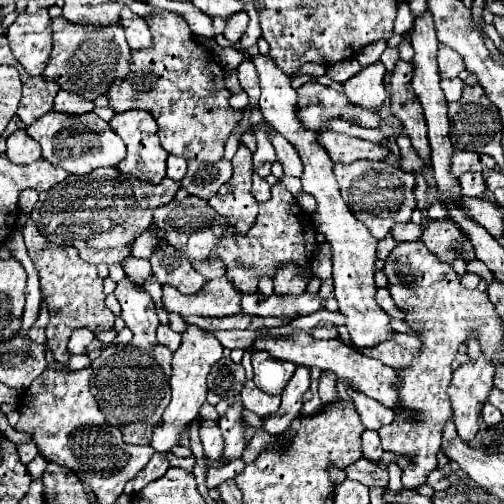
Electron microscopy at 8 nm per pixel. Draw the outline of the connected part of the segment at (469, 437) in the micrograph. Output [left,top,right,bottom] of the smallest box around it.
[448,356,498,442]

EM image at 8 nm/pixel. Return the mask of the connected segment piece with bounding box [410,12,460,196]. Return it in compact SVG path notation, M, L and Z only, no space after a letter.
M424 12L424 16L418 16L414 20L412 32L410 32L410 42L414 48L414 78L412 78L412 88L424 108L424 116L426 116L426 124L428 124L428 140L430 140L430 158L432 158L432 172L438 184L440 192L450 192L452 196L460 194L460 184L458 180L450 174L450 158L452 158L452 144L450 144L450 136L448 136L448 118L446 118L446 100L440 88L440 74L438 74L438 66L436 66L436 50L438 50L438 40L436 40L436 30L434 30L434 22L432 22L432 14Z

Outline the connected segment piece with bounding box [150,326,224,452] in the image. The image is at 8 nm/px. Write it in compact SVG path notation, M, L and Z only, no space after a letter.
M188 326L188 330L182 334L182 346L174 352L174 358L172 358L172 376L170 376L172 400L166 406L162 420L154 428L154 436L150 440L150 446L156 452L168 452L170 448L178 446L182 430L198 418L198 410L206 402L206 392L208 392L206 376L208 376L212 364L216 364L218 358L222 358L222 350L224 348L220 346L220 342L214 336L210 336L210 332L206 332L206 330Z

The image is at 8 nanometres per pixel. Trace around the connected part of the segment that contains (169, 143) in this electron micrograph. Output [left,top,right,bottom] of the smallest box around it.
[106,8,244,162]

